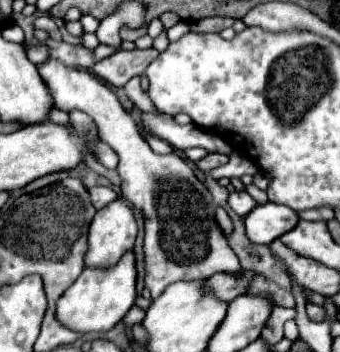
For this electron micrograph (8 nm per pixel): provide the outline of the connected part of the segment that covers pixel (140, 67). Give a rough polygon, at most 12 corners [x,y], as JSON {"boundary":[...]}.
{"boundary":[[116,51],[92,71],[106,83],[122,87],[144,75],[158,51]]}

